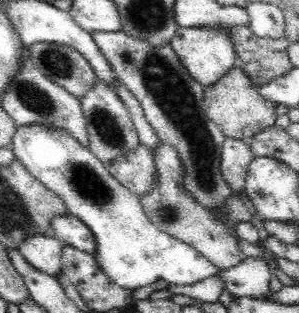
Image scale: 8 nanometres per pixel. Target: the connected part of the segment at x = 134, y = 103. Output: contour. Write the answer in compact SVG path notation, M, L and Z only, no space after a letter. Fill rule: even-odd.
M116 80L115 82L115 93L120 97L120 100L124 102L126 108L130 112L139 135L139 140L146 148L152 150L153 153L153 151L162 144L161 139L154 131L154 128L149 124L149 121L144 115L144 110L141 109L140 103L132 96L132 93L129 93L128 89L124 88L120 80Z

